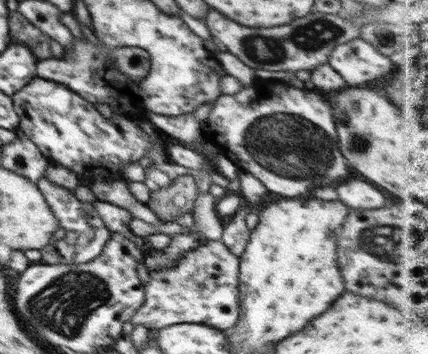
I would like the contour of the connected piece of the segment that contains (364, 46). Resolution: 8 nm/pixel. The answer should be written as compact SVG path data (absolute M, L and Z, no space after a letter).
M359 38L334 48L328 60L333 70L343 74L343 80L351 86L379 80L395 68L388 56Z

